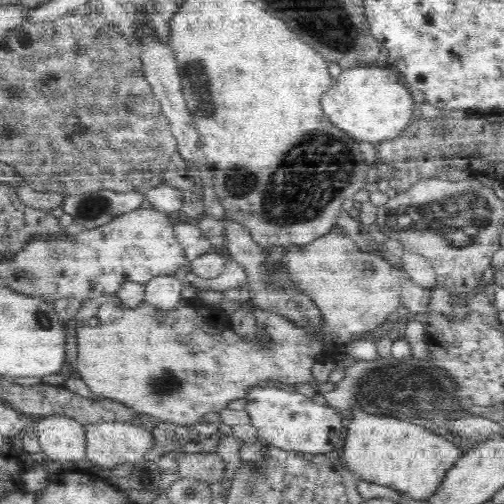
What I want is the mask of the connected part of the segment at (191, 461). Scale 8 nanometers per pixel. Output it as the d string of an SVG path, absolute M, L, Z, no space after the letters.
M182 453L178 458L181 477L208 482L209 485L218 483L224 477L224 460L216 453Z

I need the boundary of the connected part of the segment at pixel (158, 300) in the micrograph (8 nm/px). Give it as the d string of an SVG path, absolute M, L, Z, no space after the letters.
M162 274L145 284L144 302L158 310L174 310L182 300L182 283L174 274Z

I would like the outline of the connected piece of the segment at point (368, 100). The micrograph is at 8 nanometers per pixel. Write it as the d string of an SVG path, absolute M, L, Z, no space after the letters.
M358 64L343 70L334 88L322 96L324 116L336 128L346 132L358 142L370 142L379 147L394 142L394 138L412 122L418 105L412 101L410 91L398 83L398 77L389 68L392 64Z

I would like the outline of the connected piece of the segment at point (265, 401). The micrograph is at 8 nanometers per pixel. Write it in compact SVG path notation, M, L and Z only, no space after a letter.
M268 383L253 386L247 390L245 410L251 424L257 428L259 439L286 451L304 454L321 454L331 452L340 442L342 432L346 428L344 414L328 405L320 405L312 399L285 386L275 388Z

